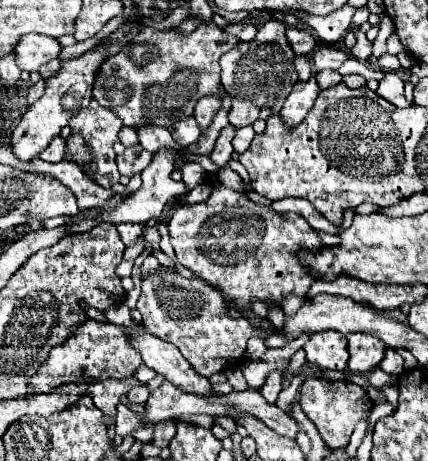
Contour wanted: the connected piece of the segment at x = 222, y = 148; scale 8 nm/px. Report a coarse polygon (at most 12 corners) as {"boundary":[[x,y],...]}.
{"boundary":[[225,127],[209,157],[217,167],[225,167],[233,155],[235,129]]}

